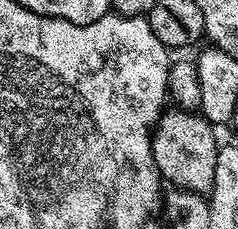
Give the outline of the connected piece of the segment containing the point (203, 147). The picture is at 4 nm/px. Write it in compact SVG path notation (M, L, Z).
M168 107L155 121L151 133L151 153L160 177L176 189L210 193L213 170L217 168L217 154L221 147L220 141L215 141L215 132L213 125L198 111Z

